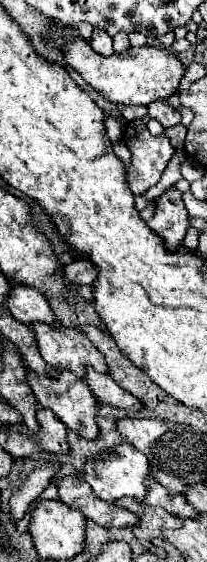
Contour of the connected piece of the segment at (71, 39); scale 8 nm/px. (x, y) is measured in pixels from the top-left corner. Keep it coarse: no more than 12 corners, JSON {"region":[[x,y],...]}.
{"region":[[49,20],[47,42],[113,104],[169,98],[185,74],[155,46],[101,56]]}

